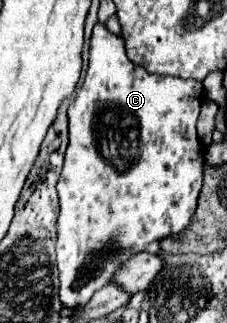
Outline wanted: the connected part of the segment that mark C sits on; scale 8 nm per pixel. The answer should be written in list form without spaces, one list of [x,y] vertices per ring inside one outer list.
[[[101,24],[93,28],[89,68],[69,108],[69,148],[57,182],[61,206],[57,218],[57,266],[63,306],[85,306],[97,290],[111,282],[115,268],[123,260],[143,250],[157,252],[165,236],[179,234],[191,224],[205,168],[205,150],[195,130],[203,95],[202,82],[149,74],[127,58],[121,36]]]

